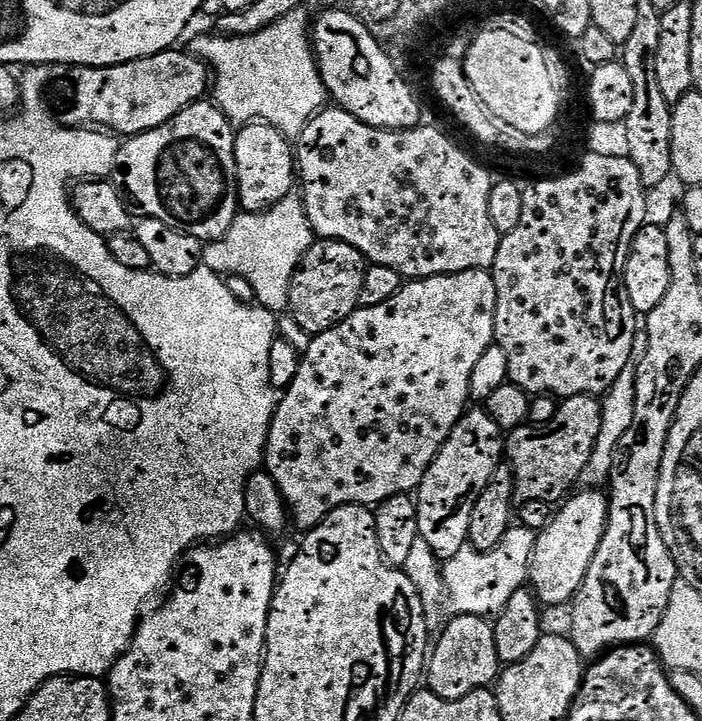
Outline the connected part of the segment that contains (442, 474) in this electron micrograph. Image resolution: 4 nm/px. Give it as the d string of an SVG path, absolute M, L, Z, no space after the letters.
M472 407L454 426L414 493L420 540L428 549L434 550L437 560L441 562L454 558L454 554L468 544L470 510L474 510L474 502L478 502L482 490L490 486L506 456L506 436L498 422L494 422L492 415L483 407Z

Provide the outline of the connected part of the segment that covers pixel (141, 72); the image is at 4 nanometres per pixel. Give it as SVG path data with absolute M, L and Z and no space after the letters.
M176 51L159 52L141 60L116 64L113 68L79 69L75 73L76 101L62 116L63 123L70 128L95 126L127 138L154 130L190 105L203 101L204 91L210 88L207 63L191 51Z

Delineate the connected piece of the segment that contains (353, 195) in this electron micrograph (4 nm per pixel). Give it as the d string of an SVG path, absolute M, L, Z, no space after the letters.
M328 106L316 113L308 125L300 131L294 144L294 159L298 165L298 180L304 183L302 199L306 218L313 233L321 240L341 240L354 250L361 252L365 261L372 264L390 266L390 270L398 270L398 274L405 278L423 278L425 276L449 276L455 272L465 272L482 268L491 269L494 258L498 254L501 234L494 230L494 222L490 222L490 190L494 183L491 176L476 160L471 160L450 137L436 128L375 128L364 124L354 114L339 106Z

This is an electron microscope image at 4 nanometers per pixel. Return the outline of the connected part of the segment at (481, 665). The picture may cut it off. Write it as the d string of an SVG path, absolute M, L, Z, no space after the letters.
M452 616L444 633L435 637L426 661L427 691L438 694L443 700L466 698L479 688L495 685L502 665L498 646L494 646L494 627L483 616Z

